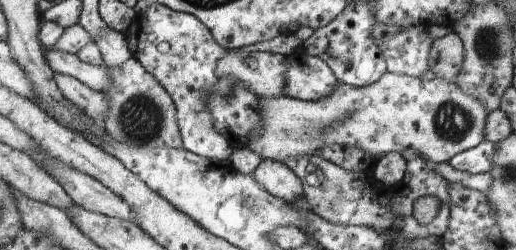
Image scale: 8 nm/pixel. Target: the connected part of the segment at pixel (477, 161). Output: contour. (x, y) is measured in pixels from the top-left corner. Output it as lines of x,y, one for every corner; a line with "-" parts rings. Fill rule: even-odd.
484,141
477,147
468,149
456,155
449,162
455,169
472,174
490,172
494,164
496,144

